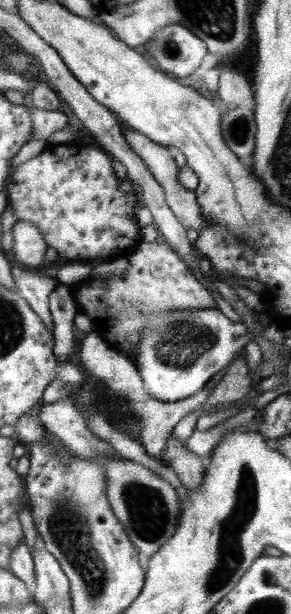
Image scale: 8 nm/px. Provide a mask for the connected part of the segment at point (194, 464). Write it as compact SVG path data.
M173 433L167 436L162 460L179 477L187 490L196 489L200 485L208 464L206 457L191 453L185 446L185 440L177 440Z

